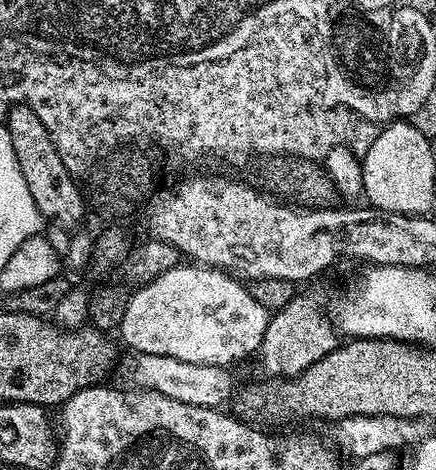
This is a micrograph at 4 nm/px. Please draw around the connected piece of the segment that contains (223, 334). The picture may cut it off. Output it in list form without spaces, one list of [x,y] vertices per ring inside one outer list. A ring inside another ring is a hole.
[[[180,265],[130,294],[119,335],[134,352],[228,368],[261,348],[270,314],[242,280],[212,267]]]

